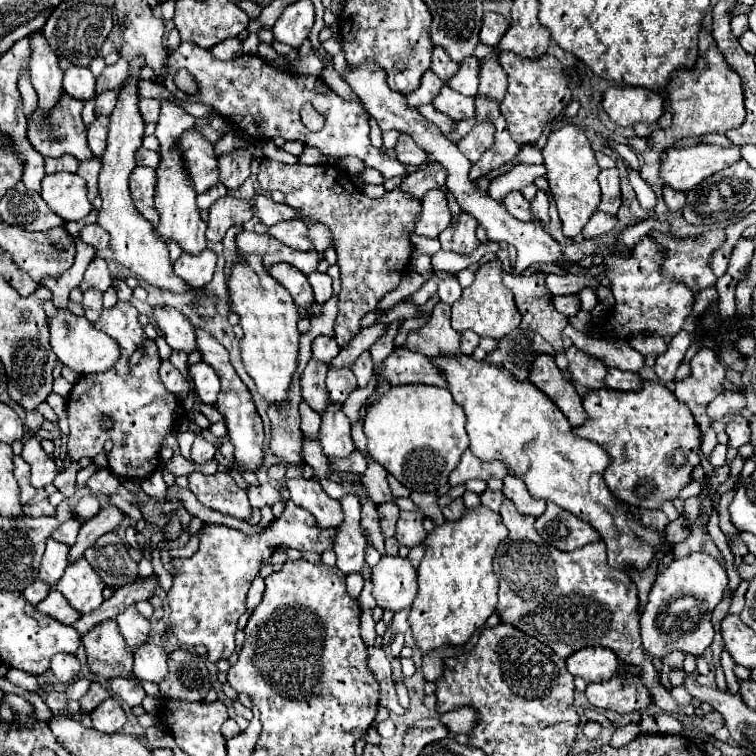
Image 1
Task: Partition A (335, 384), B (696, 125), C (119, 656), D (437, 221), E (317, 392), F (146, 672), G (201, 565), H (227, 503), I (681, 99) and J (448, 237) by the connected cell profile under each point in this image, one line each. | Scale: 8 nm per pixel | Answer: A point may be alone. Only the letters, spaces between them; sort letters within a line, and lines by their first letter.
A
B I
C
D
E
F
G
H
J

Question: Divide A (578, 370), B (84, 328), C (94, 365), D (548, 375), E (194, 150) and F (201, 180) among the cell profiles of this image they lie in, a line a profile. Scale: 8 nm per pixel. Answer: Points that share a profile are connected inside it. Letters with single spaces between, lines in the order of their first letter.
A
B C
D
E F

